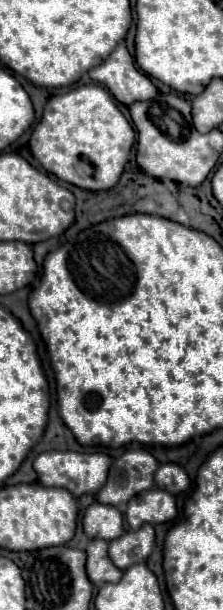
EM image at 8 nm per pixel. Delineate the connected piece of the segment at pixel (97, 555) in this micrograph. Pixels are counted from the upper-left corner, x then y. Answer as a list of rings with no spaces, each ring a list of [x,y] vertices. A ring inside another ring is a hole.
[[[90,539],[86,555],[88,555],[86,573],[94,585],[102,585],[110,581],[116,583],[122,577],[122,571],[114,567],[114,563],[108,557],[108,543],[104,539]]]

